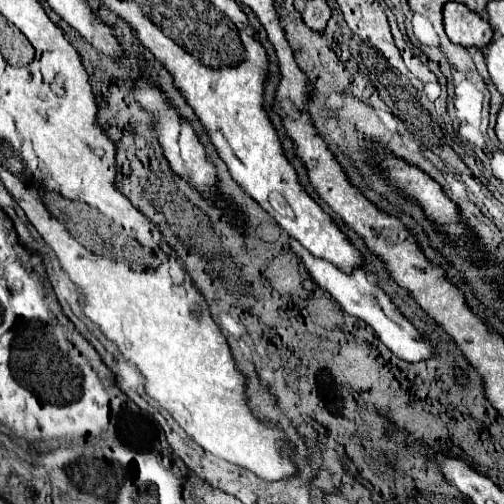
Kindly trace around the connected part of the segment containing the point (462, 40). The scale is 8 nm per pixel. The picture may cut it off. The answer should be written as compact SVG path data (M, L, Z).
M448 3L444 7L444 29L452 43L478 49L484 49L494 35L490 23L462 3Z

